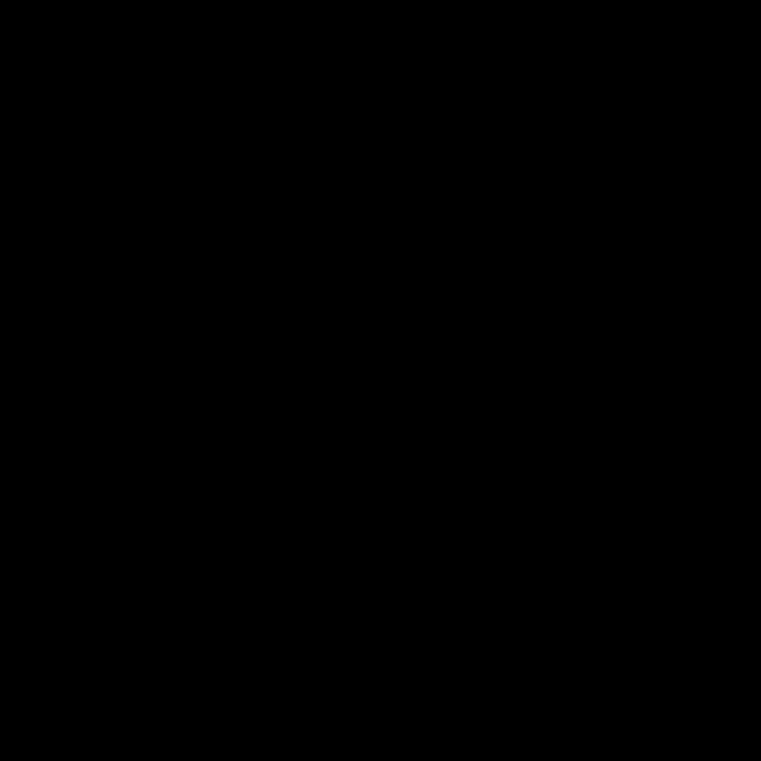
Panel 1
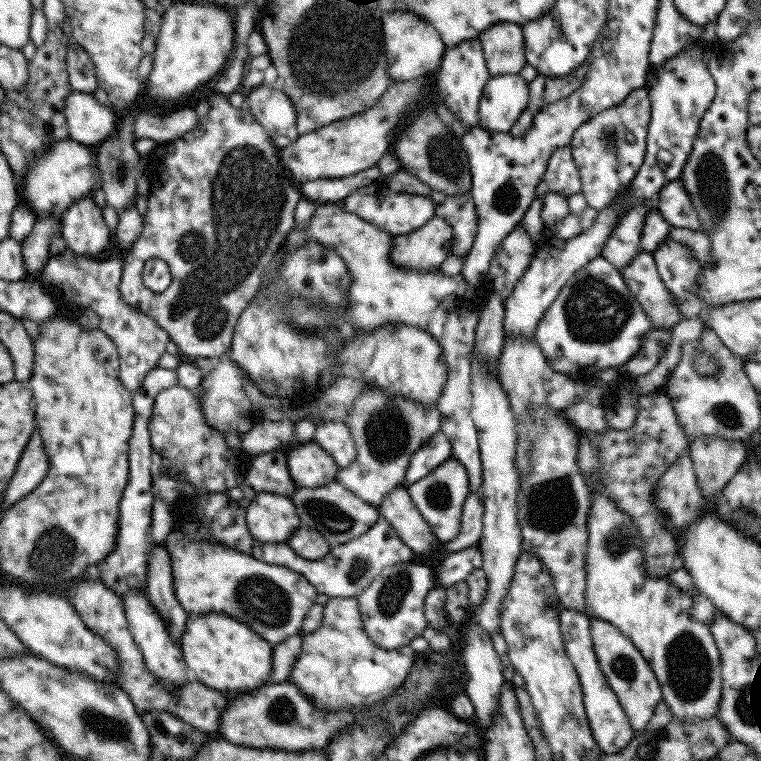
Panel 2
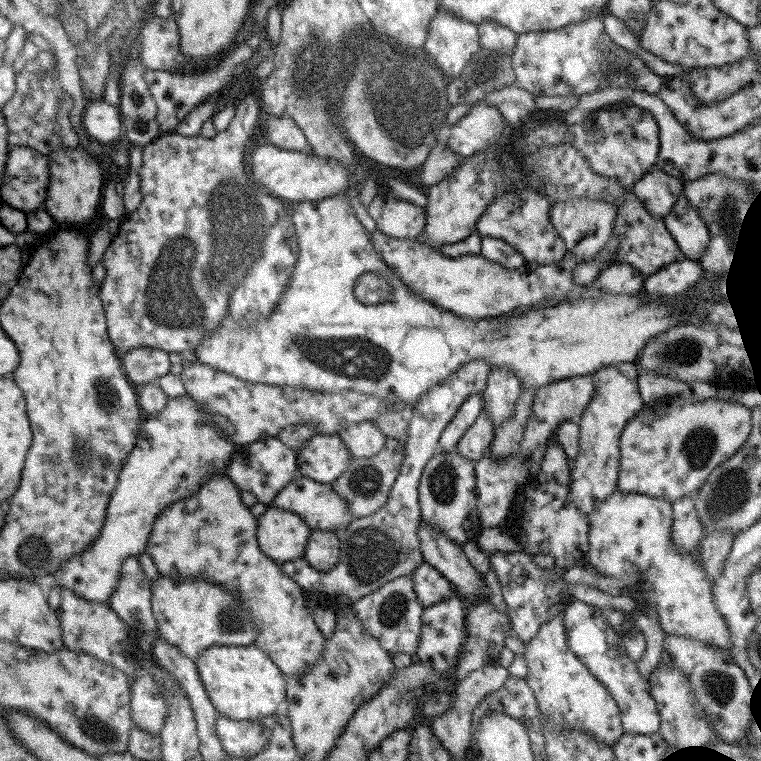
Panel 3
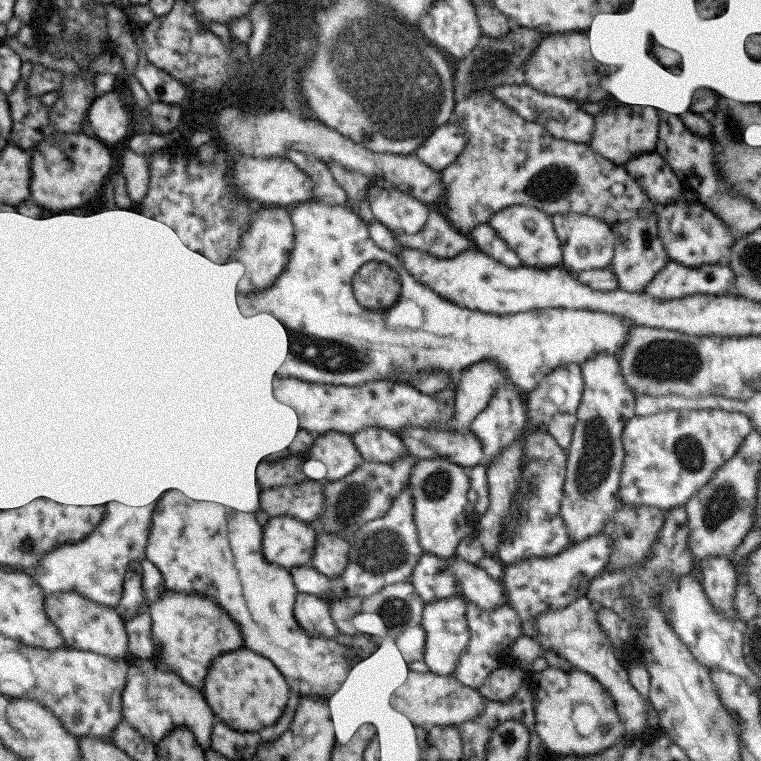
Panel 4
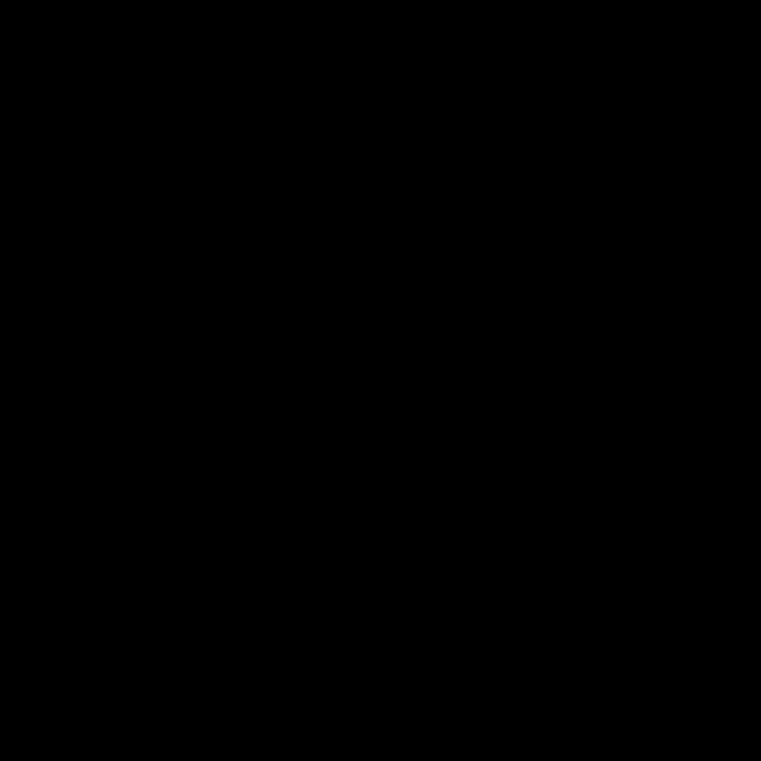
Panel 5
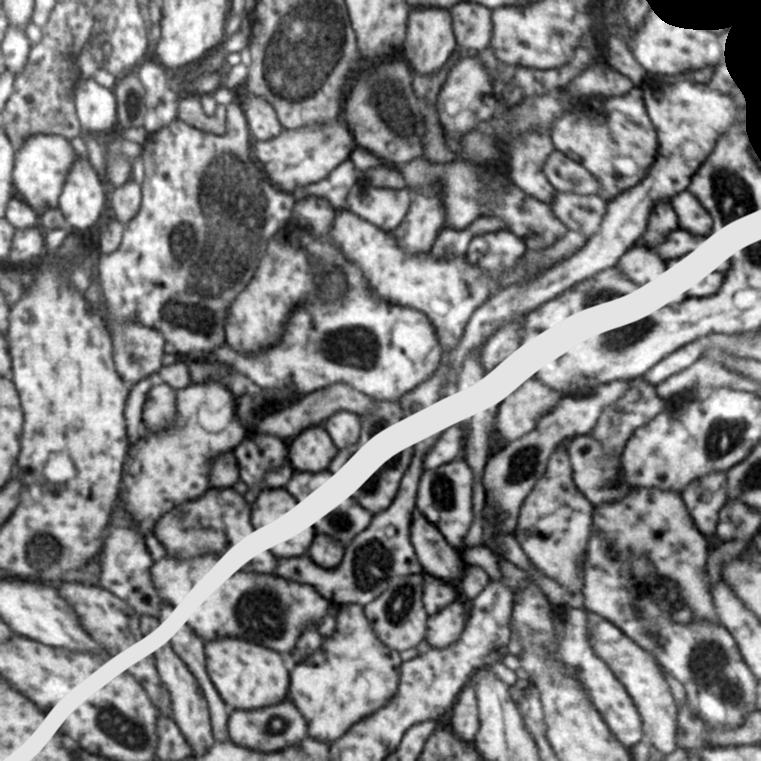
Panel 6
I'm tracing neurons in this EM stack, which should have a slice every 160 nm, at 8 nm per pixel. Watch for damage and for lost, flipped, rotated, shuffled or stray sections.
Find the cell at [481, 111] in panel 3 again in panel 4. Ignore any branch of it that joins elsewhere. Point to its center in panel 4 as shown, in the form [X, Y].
[445, 144]

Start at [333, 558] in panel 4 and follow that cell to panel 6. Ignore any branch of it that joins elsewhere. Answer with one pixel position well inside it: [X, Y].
[327, 553]

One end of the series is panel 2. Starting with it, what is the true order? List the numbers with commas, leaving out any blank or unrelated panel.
2, 6, 3, 4

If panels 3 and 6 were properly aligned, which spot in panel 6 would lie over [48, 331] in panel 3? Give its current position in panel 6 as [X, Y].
[50, 329]

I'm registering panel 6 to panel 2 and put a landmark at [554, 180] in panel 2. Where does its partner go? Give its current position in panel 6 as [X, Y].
[544, 175]

